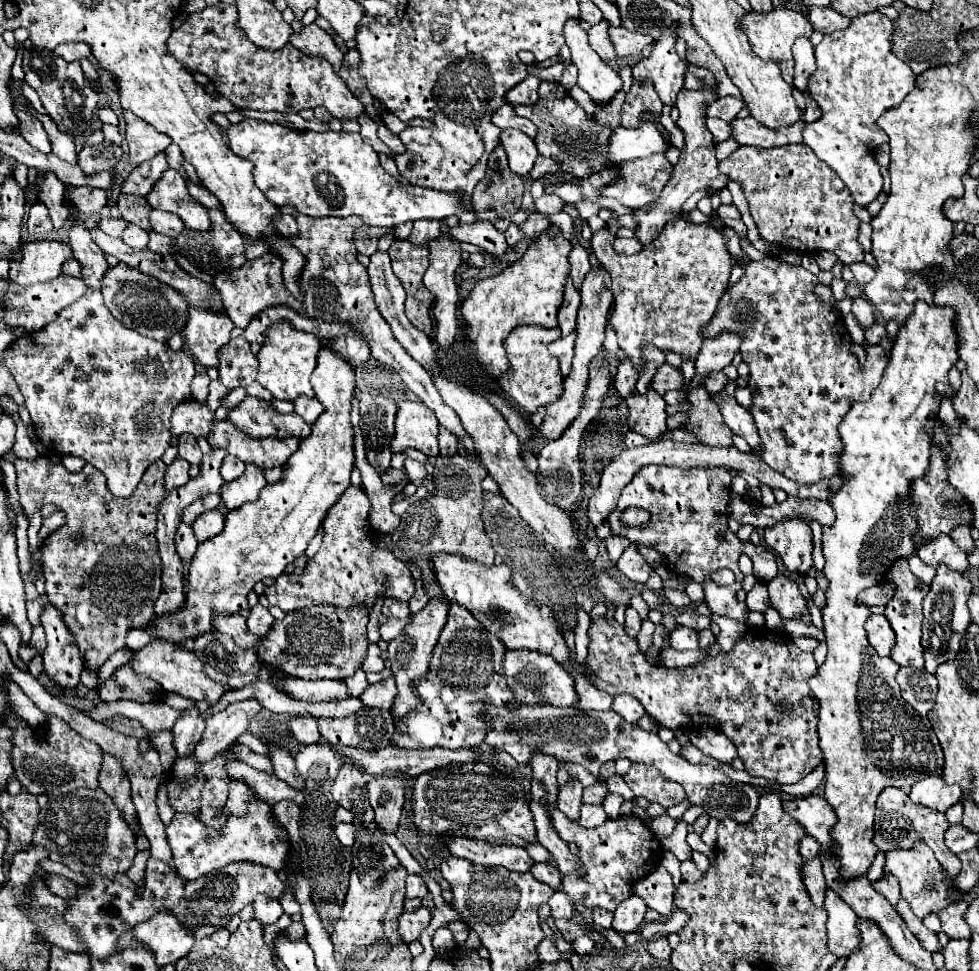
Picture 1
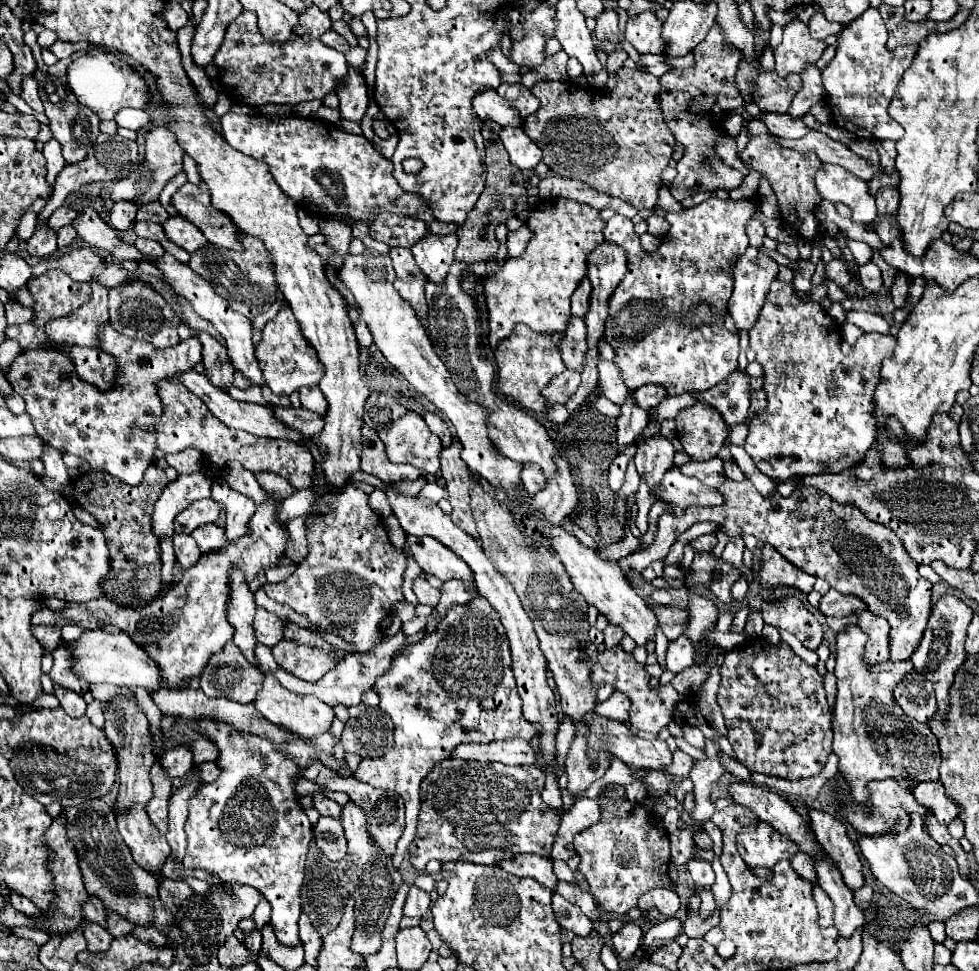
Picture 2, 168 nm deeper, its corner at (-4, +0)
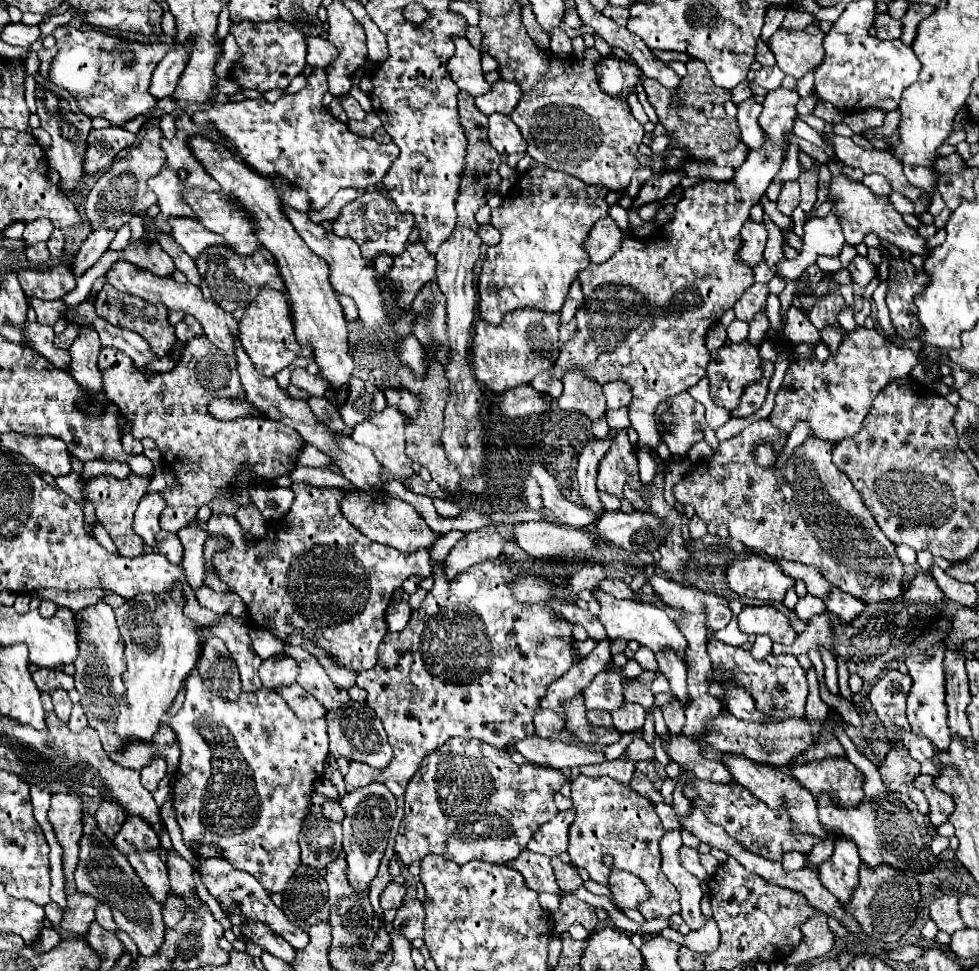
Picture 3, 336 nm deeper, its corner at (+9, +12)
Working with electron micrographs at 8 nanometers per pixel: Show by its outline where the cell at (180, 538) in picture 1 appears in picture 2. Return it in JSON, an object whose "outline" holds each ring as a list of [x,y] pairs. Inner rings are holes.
{"outline":[[[175,534],[173,536],[173,548],[175,548],[177,562],[181,564],[183,570],[189,570],[195,562],[199,562],[201,550],[199,550],[197,542],[191,536],[187,536],[187,534]]]}

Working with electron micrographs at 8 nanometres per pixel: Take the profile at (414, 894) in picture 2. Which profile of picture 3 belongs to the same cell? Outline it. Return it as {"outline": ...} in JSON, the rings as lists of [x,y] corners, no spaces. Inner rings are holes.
{"outline":[[[390,882],[390,886],[386,886],[386,890],[380,894],[380,906],[382,906],[382,910],[390,910],[390,908],[396,910],[402,904],[404,894],[406,894],[406,886]]]}

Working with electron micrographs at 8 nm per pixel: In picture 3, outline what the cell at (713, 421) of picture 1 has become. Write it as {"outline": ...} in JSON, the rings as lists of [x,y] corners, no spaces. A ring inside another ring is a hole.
{"outline":[[[682,392],[662,402],[660,408],[662,422],[656,424],[662,442],[670,448],[672,454],[684,456],[692,448],[692,444],[700,442],[704,436],[704,406],[696,402],[688,392]]]}

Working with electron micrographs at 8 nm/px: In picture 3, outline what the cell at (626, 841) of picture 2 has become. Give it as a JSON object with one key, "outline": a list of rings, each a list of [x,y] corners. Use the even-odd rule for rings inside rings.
{"outline":[[[580,774],[570,786],[574,802],[574,822],[570,826],[568,846],[570,860],[576,866],[584,866],[590,878],[598,884],[608,882],[612,864],[620,870],[638,876],[650,890],[650,899],[638,907],[645,920],[670,918],[672,914],[676,914],[678,892],[660,868],[662,858],[658,842],[666,830],[654,810],[654,804],[608,776],[588,778]]]}

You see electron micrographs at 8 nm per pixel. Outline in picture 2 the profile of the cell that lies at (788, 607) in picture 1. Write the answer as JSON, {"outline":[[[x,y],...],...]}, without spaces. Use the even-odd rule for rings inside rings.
{"outline":[[[783,596],[779,600],[769,600],[763,602],[761,610],[765,624],[789,630],[793,636],[799,638],[803,646],[817,650],[817,646],[821,644],[823,628],[817,622],[815,614],[807,610],[799,598]]]}

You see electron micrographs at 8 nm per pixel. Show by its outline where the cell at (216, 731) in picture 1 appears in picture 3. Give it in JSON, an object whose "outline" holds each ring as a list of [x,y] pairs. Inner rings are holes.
{"outline":[[[168,852],[168,876],[170,876],[172,892],[182,896],[190,908],[198,908],[202,906],[202,902],[196,896],[196,884],[192,878],[192,870],[194,868],[186,860],[182,860],[176,852]]]}

